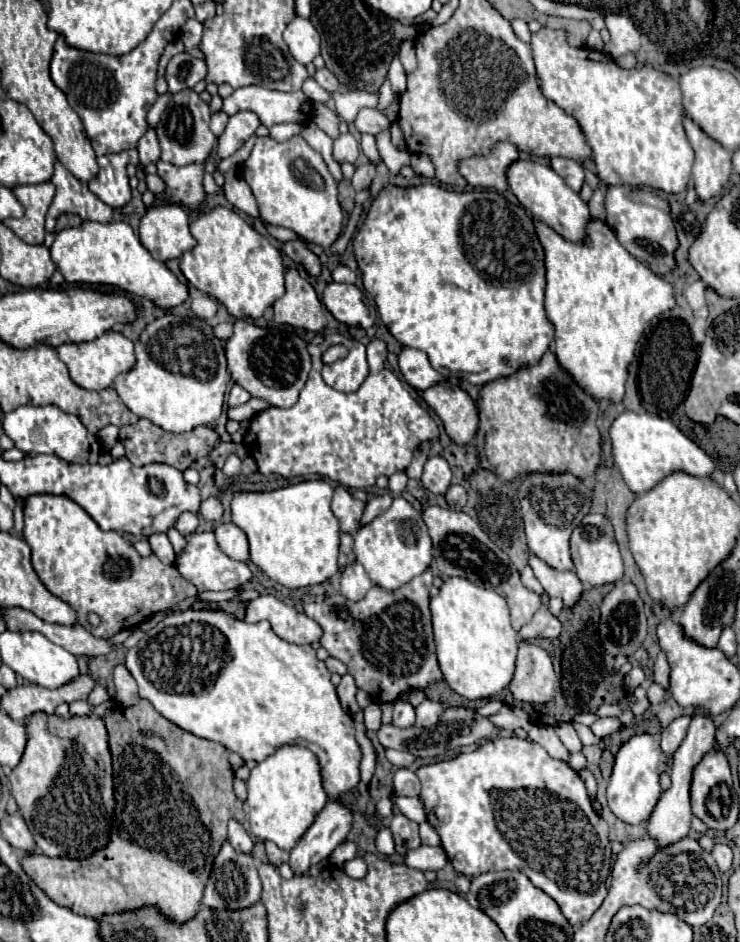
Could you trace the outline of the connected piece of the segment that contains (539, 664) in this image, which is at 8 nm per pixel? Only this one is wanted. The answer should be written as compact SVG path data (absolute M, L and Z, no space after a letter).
M518 643L516 671L508 685L514 699L528 703L548 703L554 697L558 679L550 655L532 643Z

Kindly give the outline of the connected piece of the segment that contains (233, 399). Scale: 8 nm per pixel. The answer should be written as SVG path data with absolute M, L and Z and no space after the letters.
M234 385L230 391L230 397L228 397L228 407L236 407L236 405L242 405L246 401L248 401L248 393L240 385Z

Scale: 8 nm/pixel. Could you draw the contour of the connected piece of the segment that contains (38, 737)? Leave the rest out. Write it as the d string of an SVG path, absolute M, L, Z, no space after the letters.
M36 711L36 715L30 715L26 721L26 749L20 759L20 763L12 769L10 773L10 793L18 803L18 809L36 841L36 847L48 855L48 857L88 857L96 849L104 847L108 843L108 831L110 831L110 821L112 821L112 811L114 811L114 797L112 797L112 759L108 751L108 737L106 737L106 727L104 721L96 715L72 715L70 719L62 719L58 715L44 715L42 711Z

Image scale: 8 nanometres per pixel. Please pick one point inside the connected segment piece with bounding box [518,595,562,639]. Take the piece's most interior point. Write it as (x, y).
(544, 624)

